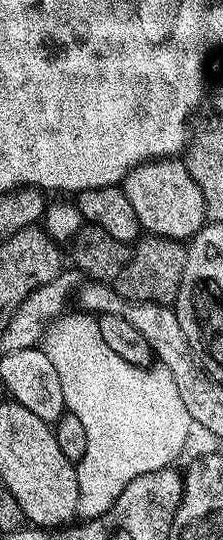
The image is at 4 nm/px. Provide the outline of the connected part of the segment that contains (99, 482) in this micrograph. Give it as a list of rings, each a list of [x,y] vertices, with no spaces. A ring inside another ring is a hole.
[[[82,310],[76,313],[76,316],[64,314],[54,321],[44,331],[41,347],[57,369],[57,378],[61,378],[66,411],[77,414],[85,425],[85,458],[75,464],[79,487],[78,515],[83,520],[92,520],[108,512],[133,478],[174,465],[187,444],[193,421],[189,410],[185,410],[185,402],[181,402],[181,394],[177,394],[177,382],[173,382],[167,368],[140,366],[125,362],[125,358],[117,358],[113,350],[103,347],[98,331],[93,330],[92,317]]]

